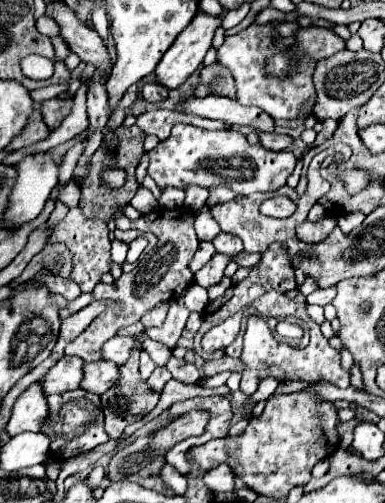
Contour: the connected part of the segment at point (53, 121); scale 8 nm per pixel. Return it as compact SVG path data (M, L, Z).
M48 99L44 101L44 107L42 107L42 117L44 117L44 123L50 127L50 129L56 129L60 127L60 123L64 121L64 117L70 113L70 107L72 107L74 99Z

